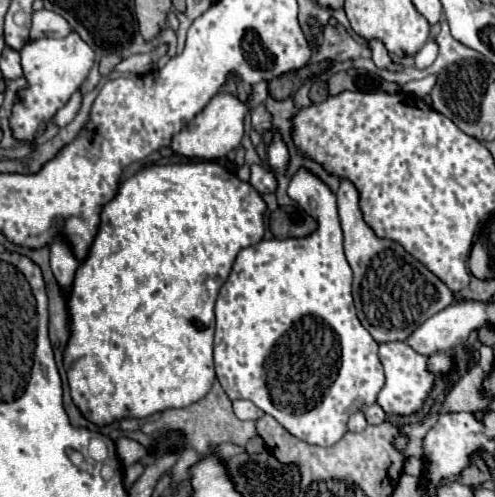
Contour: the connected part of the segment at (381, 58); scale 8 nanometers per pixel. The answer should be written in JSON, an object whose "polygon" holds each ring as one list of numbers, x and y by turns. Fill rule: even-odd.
{"polygon":[[371,38,371,40,367,40,367,44,365,44,365,46,371,50,371,54,373,54,373,62,375,62,379,68,399,70,399,66,391,62,391,58,389,58,389,52,387,52,387,48,381,44,381,40,377,40,377,38]]}

